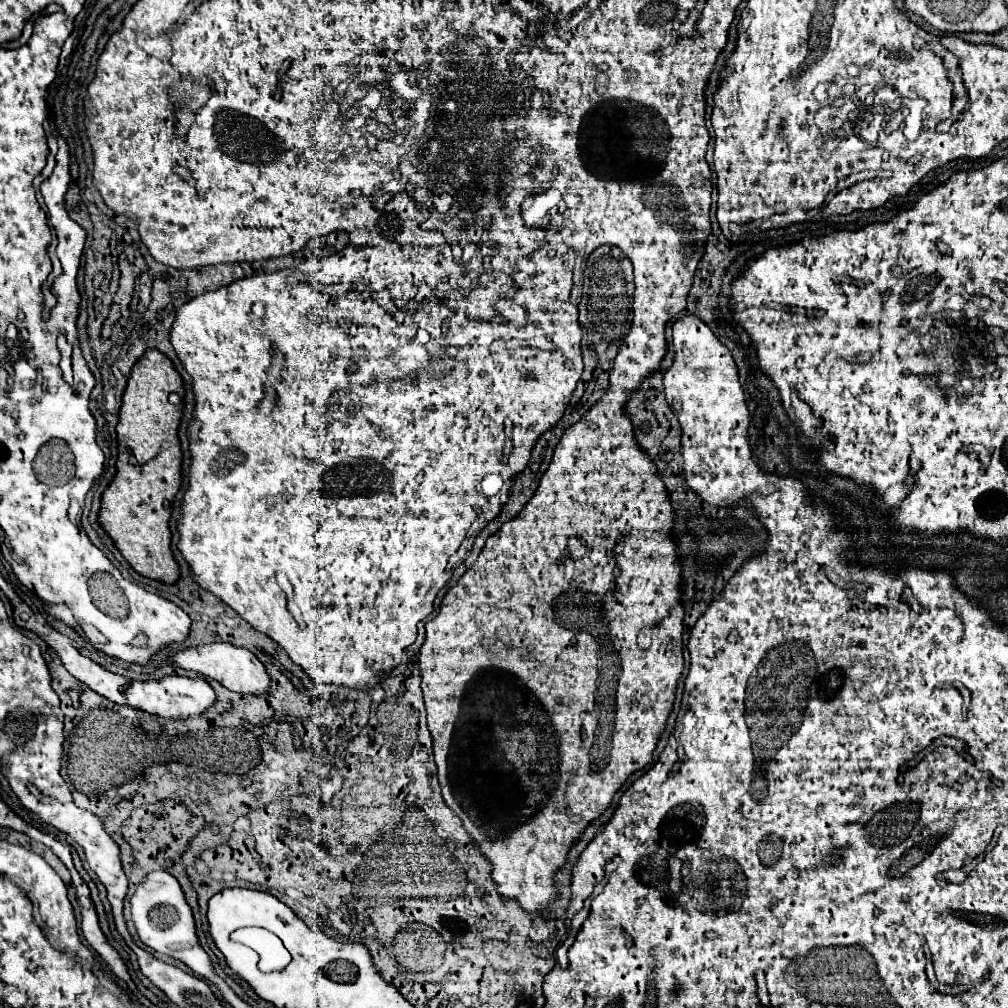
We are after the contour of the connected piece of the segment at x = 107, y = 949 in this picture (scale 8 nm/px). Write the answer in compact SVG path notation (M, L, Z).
M94 907L81 911L81 932L83 938L87 940L87 944L103 958L103 962L113 970L113 974L125 982L129 982L129 974L127 974L127 966L123 964L123 960L119 958L119 954L113 950L113 946L107 942L105 934L99 928L98 916Z

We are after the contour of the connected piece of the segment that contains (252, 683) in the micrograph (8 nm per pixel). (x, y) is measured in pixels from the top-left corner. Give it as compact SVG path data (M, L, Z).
M213 642L213 644L203 644L197 648L185 648L175 652L169 658L175 666L181 666L185 670L195 670L207 678L215 678L221 682L225 688L239 692L239 694L265 694L269 688L269 676L265 672L265 666L257 660L257 656L241 646L233 646L227 642Z

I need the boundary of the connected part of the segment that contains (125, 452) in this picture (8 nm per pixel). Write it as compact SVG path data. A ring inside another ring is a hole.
M147 350L133 366L119 410L117 474L101 498L99 512L101 526L113 538L123 558L139 574L165 584L175 584L181 574L171 552L171 512L165 508L165 502L173 500L181 488L183 452L177 430L183 406L169 402L169 394L181 390L183 378L163 352ZM131 454L137 458L137 464L127 462Z

